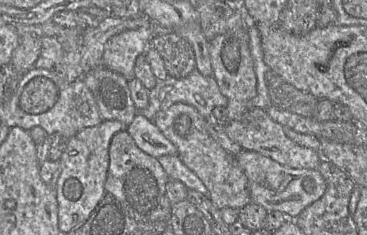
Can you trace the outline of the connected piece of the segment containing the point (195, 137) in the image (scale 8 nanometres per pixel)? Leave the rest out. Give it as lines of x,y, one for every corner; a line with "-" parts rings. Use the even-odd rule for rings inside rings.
175,103
167,109
160,111
153,119
154,124
159,128
162,134
172,142
177,148
177,156
190,168
203,182
208,190
208,197
218,208
240,209
251,202
248,181
243,170
238,165
233,154
223,149
209,134
209,121
213,119
204,118
193,106
185,103
-
186,114
192,121
191,128
186,135
179,135
174,129
174,122
179,115

